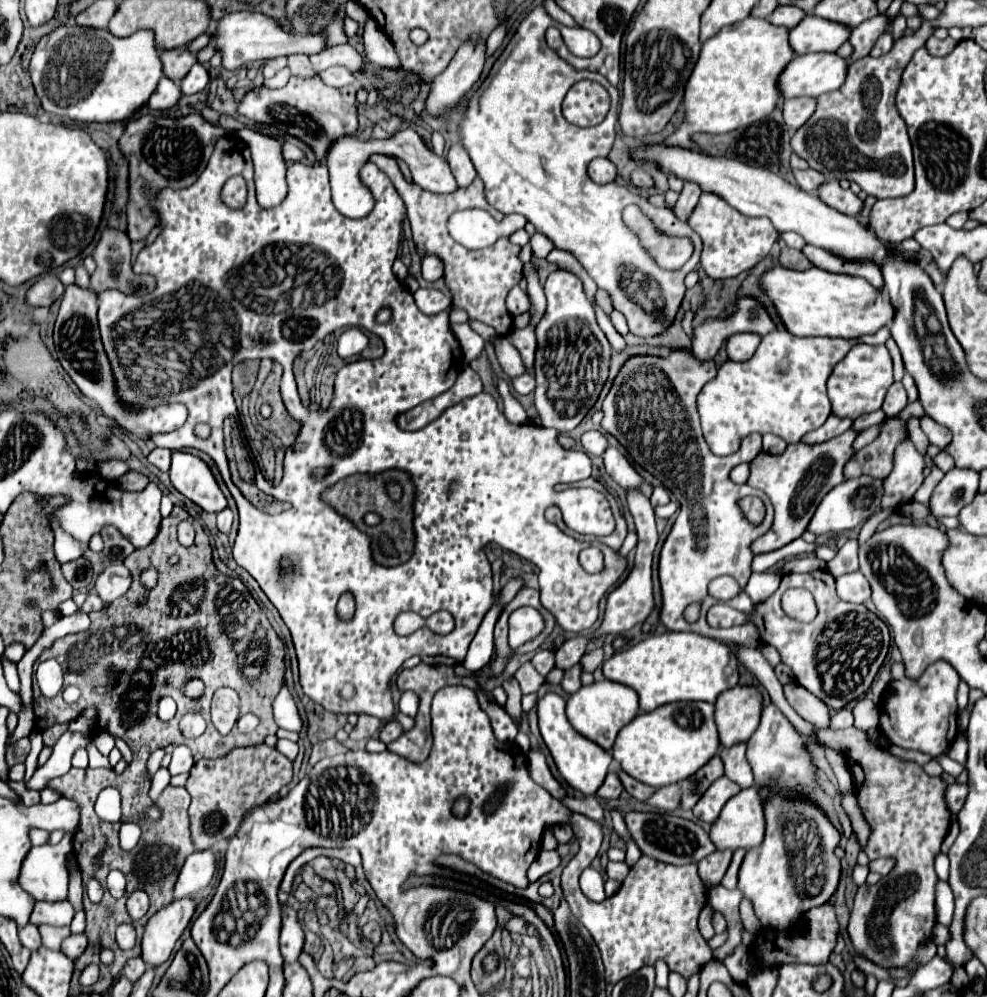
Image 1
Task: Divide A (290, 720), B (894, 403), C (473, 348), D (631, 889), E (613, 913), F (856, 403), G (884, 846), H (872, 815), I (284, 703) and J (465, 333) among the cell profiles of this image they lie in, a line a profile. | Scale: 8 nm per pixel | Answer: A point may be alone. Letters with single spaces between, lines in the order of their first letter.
A I
B
C J
D E
F
G H

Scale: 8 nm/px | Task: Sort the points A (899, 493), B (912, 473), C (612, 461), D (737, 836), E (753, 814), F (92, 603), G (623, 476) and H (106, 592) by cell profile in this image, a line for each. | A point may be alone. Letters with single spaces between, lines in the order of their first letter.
A B
C G
D E
F
H

